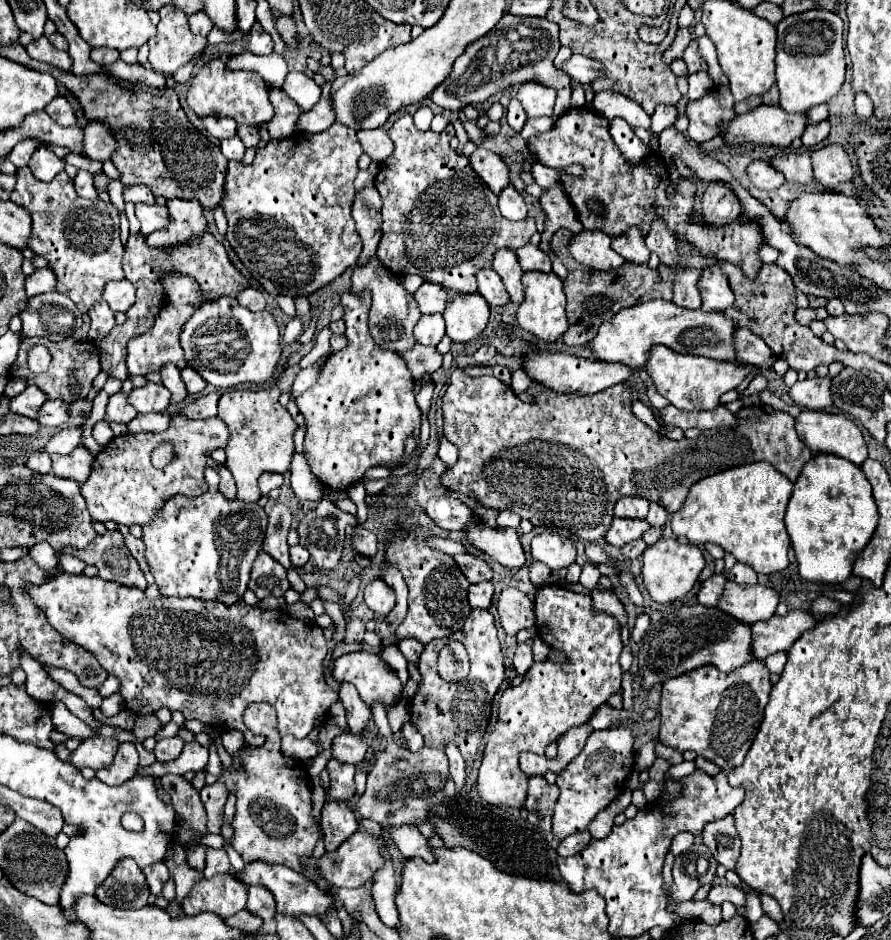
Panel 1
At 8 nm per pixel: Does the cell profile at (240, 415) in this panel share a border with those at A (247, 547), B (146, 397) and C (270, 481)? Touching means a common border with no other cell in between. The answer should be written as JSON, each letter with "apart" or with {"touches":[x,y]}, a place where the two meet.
{"A":{"touches":[245,502]},"B":"apart","C":{"touches":[261,475]}}

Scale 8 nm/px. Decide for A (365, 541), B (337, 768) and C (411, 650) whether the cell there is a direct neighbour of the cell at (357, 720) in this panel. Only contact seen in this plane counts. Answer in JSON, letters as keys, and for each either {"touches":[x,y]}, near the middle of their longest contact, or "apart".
{"A":"apart","B":"apart","C":"apart"}

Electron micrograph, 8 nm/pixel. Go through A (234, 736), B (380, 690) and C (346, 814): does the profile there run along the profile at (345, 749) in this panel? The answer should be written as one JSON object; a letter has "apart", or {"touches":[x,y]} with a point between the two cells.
{"A":"apart","B":"apart","C":"apart"}

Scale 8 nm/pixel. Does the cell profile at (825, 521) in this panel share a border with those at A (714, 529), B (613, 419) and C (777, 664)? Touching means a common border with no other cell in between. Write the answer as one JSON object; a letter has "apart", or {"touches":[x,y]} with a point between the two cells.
{"A":{"touches":[784,522]},"B":{"touches":[803,467]},"C":"apart"}

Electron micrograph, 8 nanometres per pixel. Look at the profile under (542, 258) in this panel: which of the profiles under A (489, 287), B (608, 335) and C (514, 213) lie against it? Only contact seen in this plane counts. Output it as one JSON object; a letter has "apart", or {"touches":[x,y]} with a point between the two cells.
{"A":"apart","B":"apart","C":"apart"}

